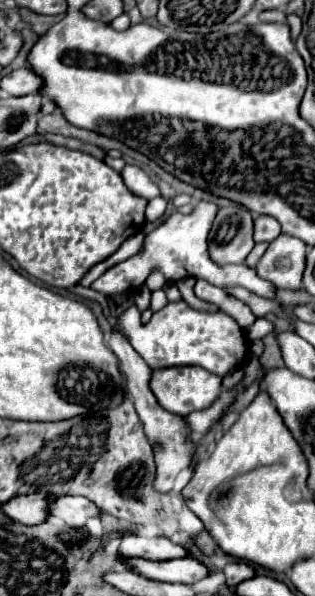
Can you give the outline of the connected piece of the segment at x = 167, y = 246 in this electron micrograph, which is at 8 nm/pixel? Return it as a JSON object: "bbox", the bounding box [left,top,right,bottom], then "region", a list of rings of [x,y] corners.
{"bbox":[93,201,275,299],"region":[[[199,201],[195,203],[195,211],[191,215],[171,215],[159,229],[151,231],[149,235],[145,235],[143,241],[143,249],[141,253],[133,255],[127,261],[117,263],[115,267],[111,267],[109,271],[105,271],[93,285],[93,291],[105,293],[109,297],[113,295],[123,295],[123,293],[131,293],[137,291],[145,279],[149,277],[151,271],[161,271],[165,275],[167,281],[179,281],[187,275],[193,275],[197,279],[205,279],[215,287],[245,287],[251,293],[257,293],[261,297],[269,297],[275,299],[275,287],[273,283],[261,279],[255,269],[249,269],[247,265],[229,265],[229,267],[219,267],[209,259],[207,253],[207,235],[211,229],[211,223],[215,219],[217,207],[209,201]]]}

